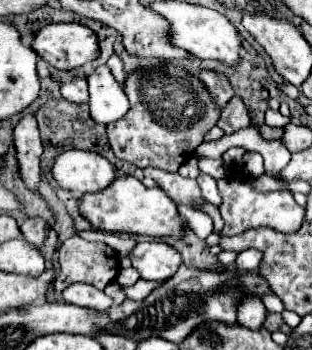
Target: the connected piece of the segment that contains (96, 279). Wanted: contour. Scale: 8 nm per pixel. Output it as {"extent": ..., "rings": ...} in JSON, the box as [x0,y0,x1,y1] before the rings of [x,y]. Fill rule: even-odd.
{"extent":[54,236,120,294],"rings":[[[70,236],[60,250],[60,276],[54,282],[56,294],[74,282],[86,282],[104,290],[120,272],[118,254],[104,242],[86,242],[80,236]]]}

